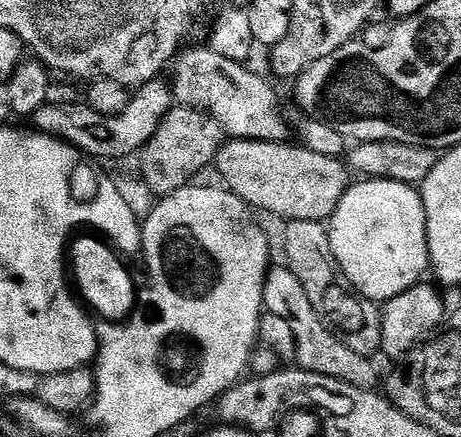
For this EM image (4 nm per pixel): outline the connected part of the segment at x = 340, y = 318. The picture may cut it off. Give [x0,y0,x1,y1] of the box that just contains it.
[285,221,382,357]

